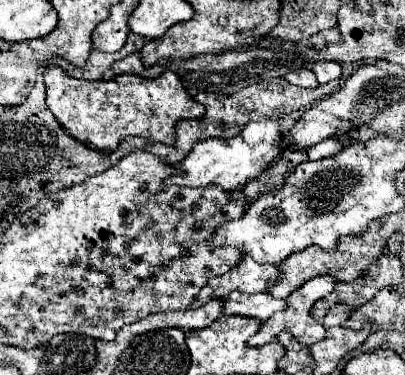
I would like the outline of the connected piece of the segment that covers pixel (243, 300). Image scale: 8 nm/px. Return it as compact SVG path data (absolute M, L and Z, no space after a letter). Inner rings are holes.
M233 291L223 305L223 317L229 315L241 315L241 317L253 317L257 321L267 321L273 313L283 311L287 307L285 299L275 299L269 293L255 293L255 295L243 295L239 291Z

